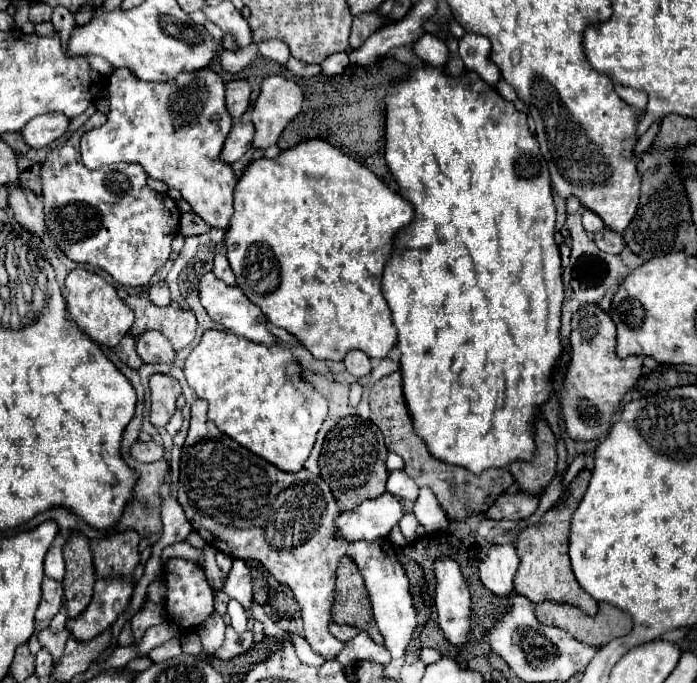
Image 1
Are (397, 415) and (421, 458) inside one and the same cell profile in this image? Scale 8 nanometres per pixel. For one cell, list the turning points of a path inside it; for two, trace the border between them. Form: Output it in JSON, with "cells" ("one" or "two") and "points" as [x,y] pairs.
{"cells":"one","points":[[406,428]]}

